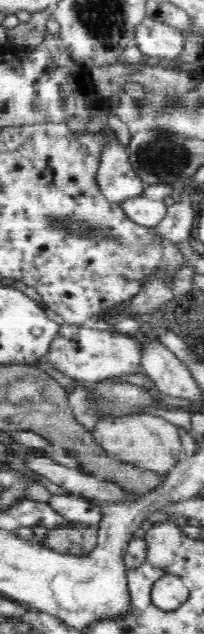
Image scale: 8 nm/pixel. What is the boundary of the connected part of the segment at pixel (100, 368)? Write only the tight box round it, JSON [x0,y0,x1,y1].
[46,324,145,382]

